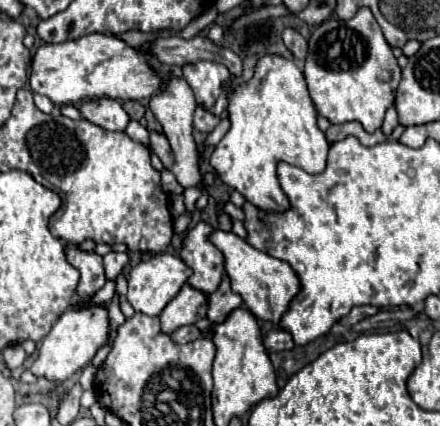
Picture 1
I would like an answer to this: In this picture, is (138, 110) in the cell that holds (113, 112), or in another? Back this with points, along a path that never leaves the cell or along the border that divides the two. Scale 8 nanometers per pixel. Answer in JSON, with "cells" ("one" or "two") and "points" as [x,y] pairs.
{"cells":"two","points":[[122,102],[122,108],[124,108],[124,110],[126,110],[126,112],[133,119]]}

